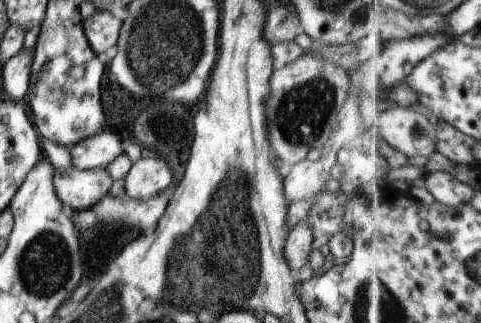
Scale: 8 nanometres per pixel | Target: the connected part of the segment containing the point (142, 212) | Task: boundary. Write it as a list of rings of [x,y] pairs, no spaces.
[[[108,193],[86,211],[92,210],[97,219],[105,223],[127,222],[139,228],[141,233],[153,233],[169,204],[164,193],[145,201],[132,200],[125,194],[113,198]]]

